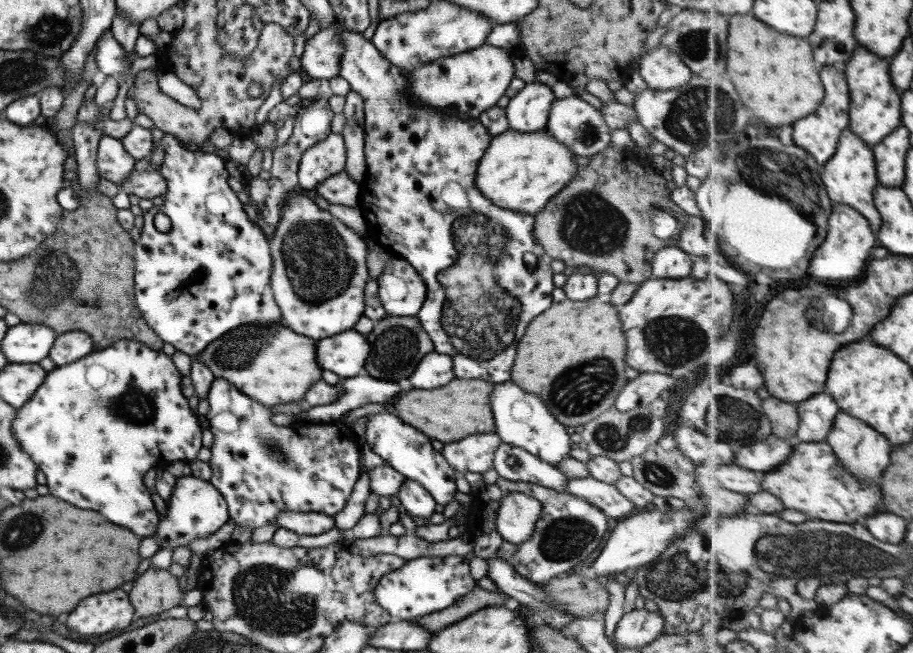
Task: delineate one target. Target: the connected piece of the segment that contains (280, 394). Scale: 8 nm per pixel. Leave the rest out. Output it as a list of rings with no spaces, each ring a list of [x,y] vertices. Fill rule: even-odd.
[[[283,323],[272,328],[263,324],[248,324],[237,326],[209,342],[195,357],[211,370],[214,378],[223,378],[245,396],[265,407],[272,407],[303,401],[303,393],[309,385],[320,379],[321,368],[317,366],[314,354],[316,342],[295,334]]]

